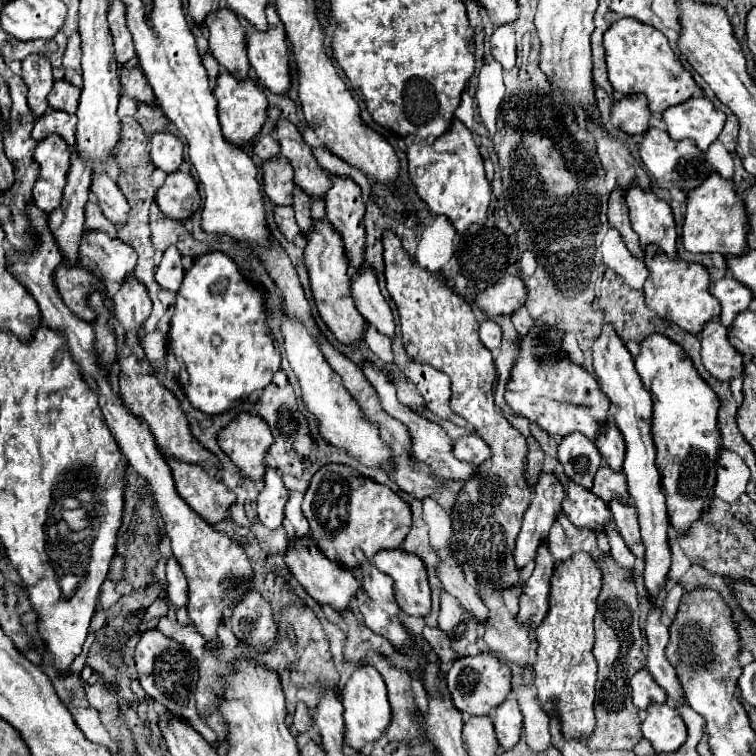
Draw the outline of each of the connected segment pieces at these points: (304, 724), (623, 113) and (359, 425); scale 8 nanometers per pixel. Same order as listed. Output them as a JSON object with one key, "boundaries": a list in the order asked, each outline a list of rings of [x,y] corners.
{"boundaries":[[[[300,703],[300,705],[296,707],[294,727],[296,727],[298,733],[306,733],[306,731],[312,729],[312,715],[310,715],[310,709],[308,709],[304,703]]],[[[632,93],[624,95],[620,101],[616,101],[610,109],[612,125],[628,135],[642,135],[644,129],[648,129],[652,113],[648,113],[644,95]]],[[[286,311],[282,313],[282,333],[284,333],[284,345],[286,345],[286,357],[290,361],[290,367],[294,369],[300,387],[302,387],[302,399],[308,407],[310,413],[316,415],[318,423],[320,423],[320,433],[322,437],[342,449],[348,449],[350,455],[354,455],[356,459],[360,459],[364,465],[368,467],[382,467],[386,469],[390,465],[390,455],[392,451],[382,445],[382,439],[378,437],[378,429],[366,421],[360,413],[360,407],[352,401],[352,397],[348,395],[348,391],[344,389],[340,377],[330,369],[330,365],[326,363],[326,359],[322,357],[320,349],[316,347],[316,343],[312,341],[310,333],[304,331],[304,325],[292,321]]]]}

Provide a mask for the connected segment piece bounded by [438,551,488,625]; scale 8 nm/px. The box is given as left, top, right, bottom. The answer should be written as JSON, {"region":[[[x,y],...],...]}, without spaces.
{"region":[[[438,551],[440,557],[440,567],[438,567],[438,577],[444,585],[444,591],[448,591],[452,597],[456,597],[464,609],[468,609],[468,615],[474,617],[480,625],[488,621],[488,609],[474,591],[470,583],[466,583],[462,569],[450,559],[448,551]]]}

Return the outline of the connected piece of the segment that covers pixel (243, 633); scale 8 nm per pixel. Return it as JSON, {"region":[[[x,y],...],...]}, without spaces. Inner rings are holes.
{"region":[[[250,591],[240,597],[232,609],[232,631],[238,639],[248,641],[258,651],[266,651],[276,637],[276,621],[272,607],[260,593]]]}

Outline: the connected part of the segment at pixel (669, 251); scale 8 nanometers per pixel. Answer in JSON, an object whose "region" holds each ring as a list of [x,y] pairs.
{"region":[[[632,185],[626,203],[630,209],[632,229],[638,233],[642,249],[656,245],[666,257],[676,259],[676,223],[668,203],[658,199],[652,191],[644,193],[638,185]]]}

